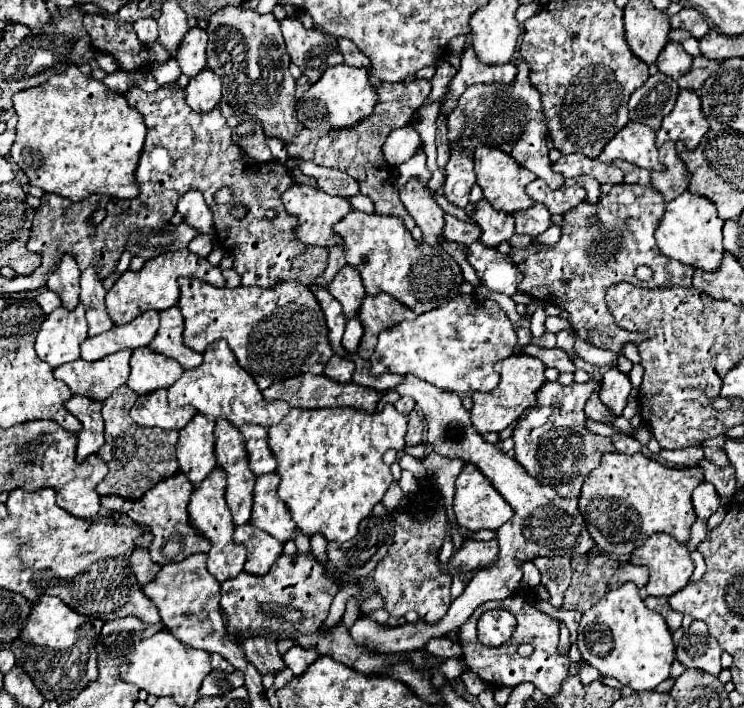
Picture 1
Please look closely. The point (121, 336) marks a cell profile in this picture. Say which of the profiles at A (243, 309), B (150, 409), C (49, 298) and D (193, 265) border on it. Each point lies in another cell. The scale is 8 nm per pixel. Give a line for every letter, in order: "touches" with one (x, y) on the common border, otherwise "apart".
A: apart
B: apart
C: apart
D: touches (138, 315)

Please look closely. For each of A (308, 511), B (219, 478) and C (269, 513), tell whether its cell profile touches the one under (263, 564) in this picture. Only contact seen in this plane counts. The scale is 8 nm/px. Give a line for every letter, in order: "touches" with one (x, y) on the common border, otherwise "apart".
A: apart
B: touches (242, 544)
C: touches (266, 531)

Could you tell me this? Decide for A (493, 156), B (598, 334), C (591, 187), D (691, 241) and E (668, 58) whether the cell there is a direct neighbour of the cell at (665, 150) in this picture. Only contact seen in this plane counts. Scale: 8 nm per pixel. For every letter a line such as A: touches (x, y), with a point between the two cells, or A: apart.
A: apart
B: touches (659, 191)
C: apart
D: touches (677, 196)
E: apart

